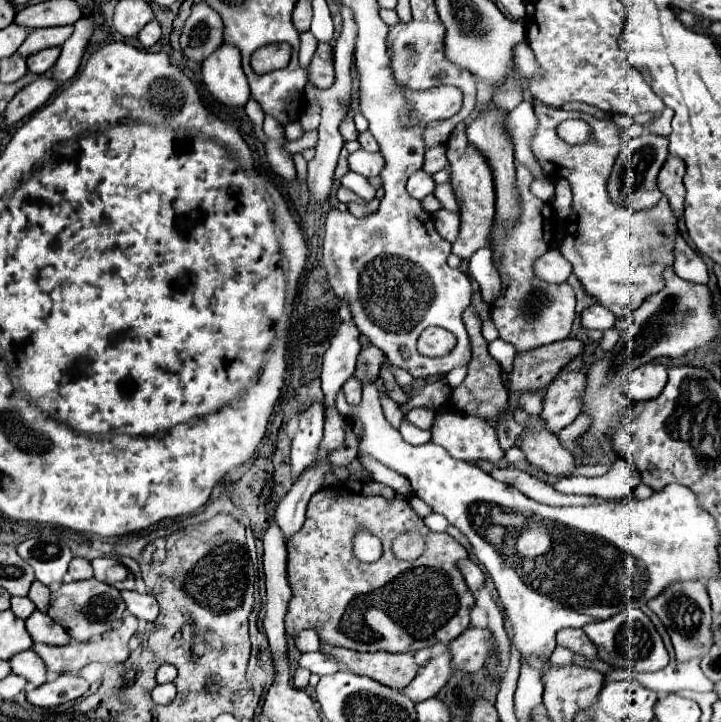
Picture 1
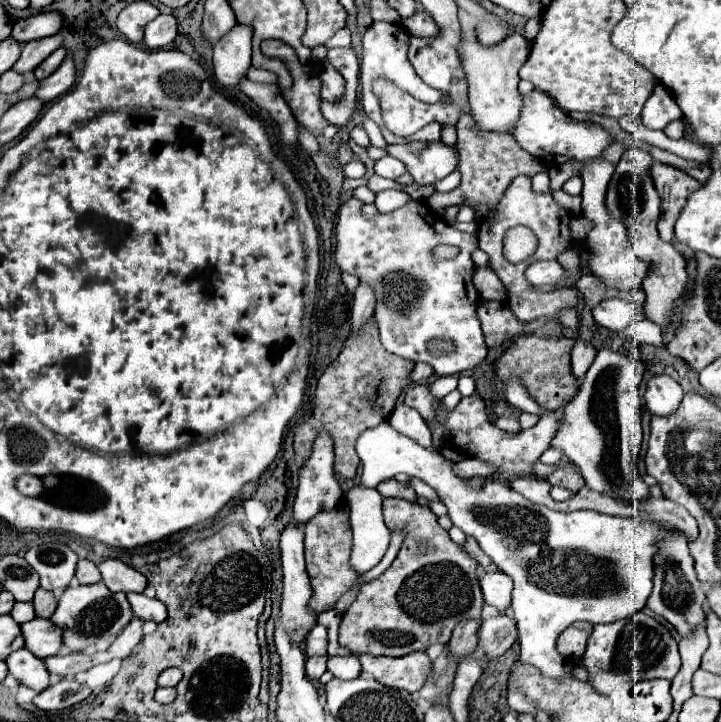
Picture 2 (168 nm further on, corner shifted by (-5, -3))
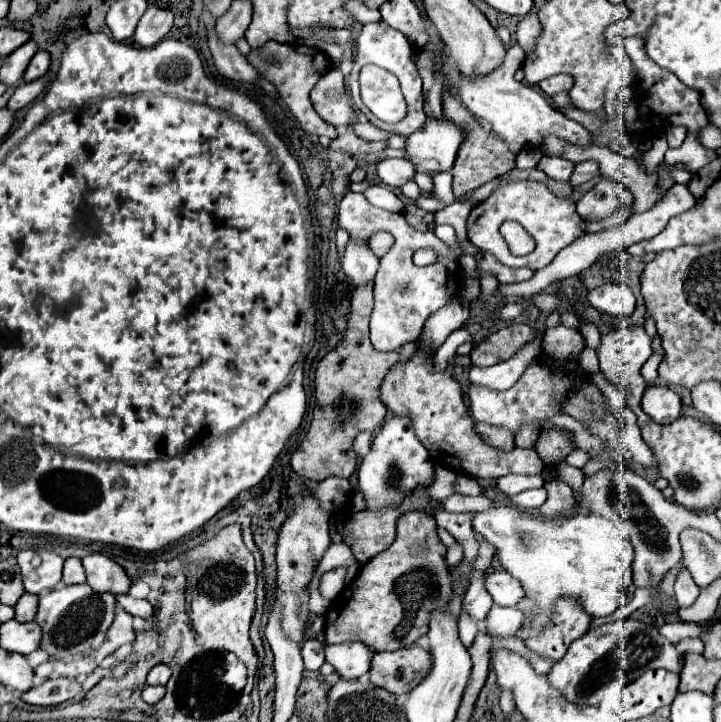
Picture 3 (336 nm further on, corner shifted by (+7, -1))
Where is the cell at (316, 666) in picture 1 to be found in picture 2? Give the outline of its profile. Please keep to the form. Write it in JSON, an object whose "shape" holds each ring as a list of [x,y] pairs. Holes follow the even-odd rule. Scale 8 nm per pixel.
{"shape":[[[356,655],[330,657],[328,671],[332,671],[334,677],[338,677],[338,679],[356,679],[362,671],[362,665],[360,665],[360,659]]]}

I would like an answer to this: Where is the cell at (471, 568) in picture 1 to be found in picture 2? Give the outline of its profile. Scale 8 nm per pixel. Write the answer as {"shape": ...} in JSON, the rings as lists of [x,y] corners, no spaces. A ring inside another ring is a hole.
{"shape":[[[486,571],[480,579],[484,601],[494,605],[500,613],[506,613],[512,603],[512,579],[502,571]]]}

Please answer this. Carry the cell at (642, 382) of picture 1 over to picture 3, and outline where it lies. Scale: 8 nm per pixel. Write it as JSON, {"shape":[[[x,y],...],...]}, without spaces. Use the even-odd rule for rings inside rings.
{"shape":[[[652,385],[646,387],[642,395],[642,409],[656,423],[670,423],[672,419],[680,417],[682,401],[680,395],[674,393],[670,387]]]}

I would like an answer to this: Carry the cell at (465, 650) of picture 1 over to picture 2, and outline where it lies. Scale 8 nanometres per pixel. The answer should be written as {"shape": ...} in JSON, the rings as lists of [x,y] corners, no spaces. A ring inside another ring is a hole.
{"shape":[[[498,613],[482,623],[478,647],[484,651],[484,655],[496,659],[514,645],[516,637],[518,637],[516,619],[510,615]]]}

